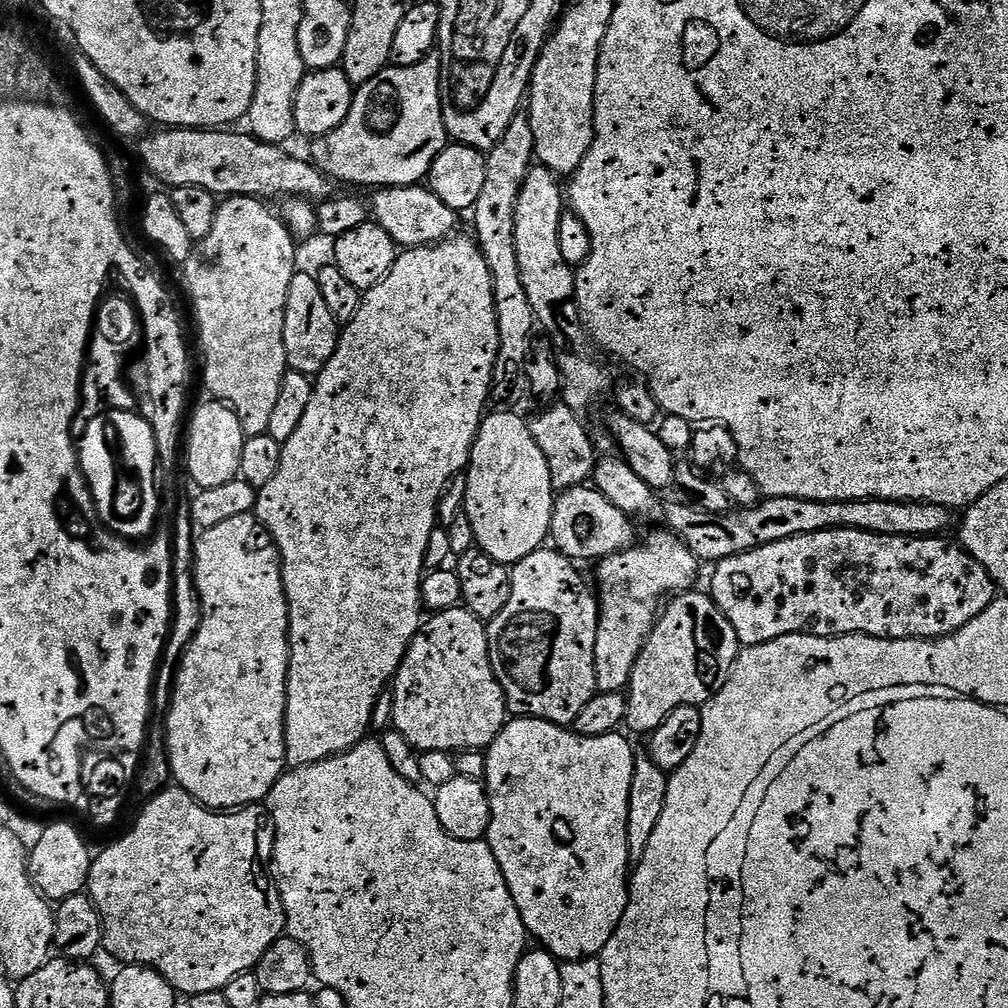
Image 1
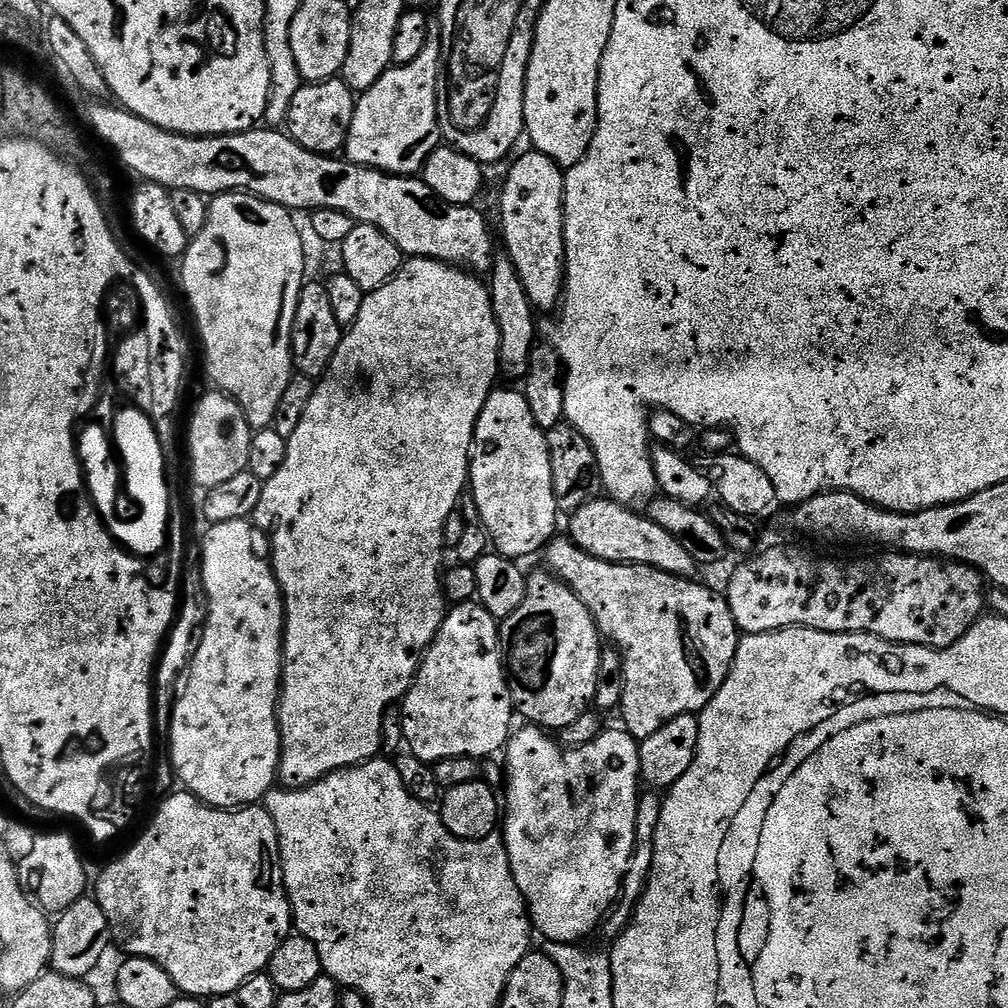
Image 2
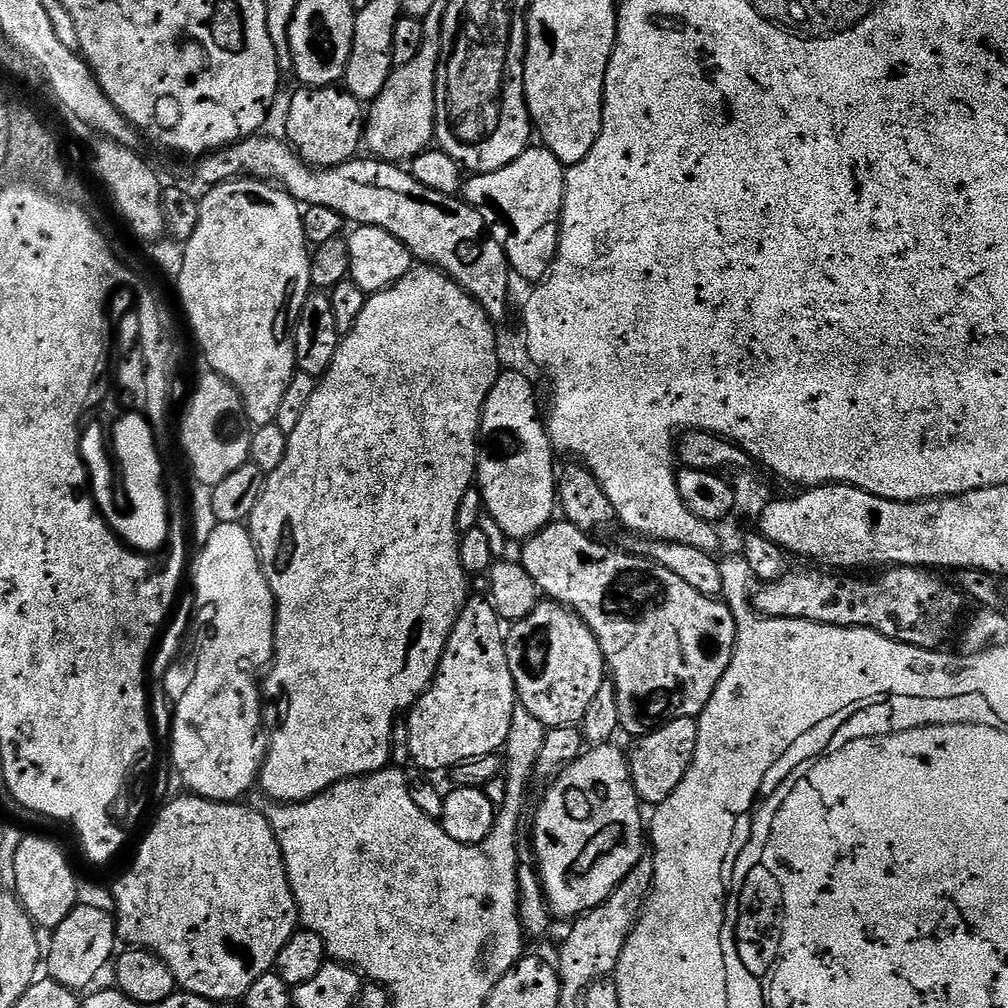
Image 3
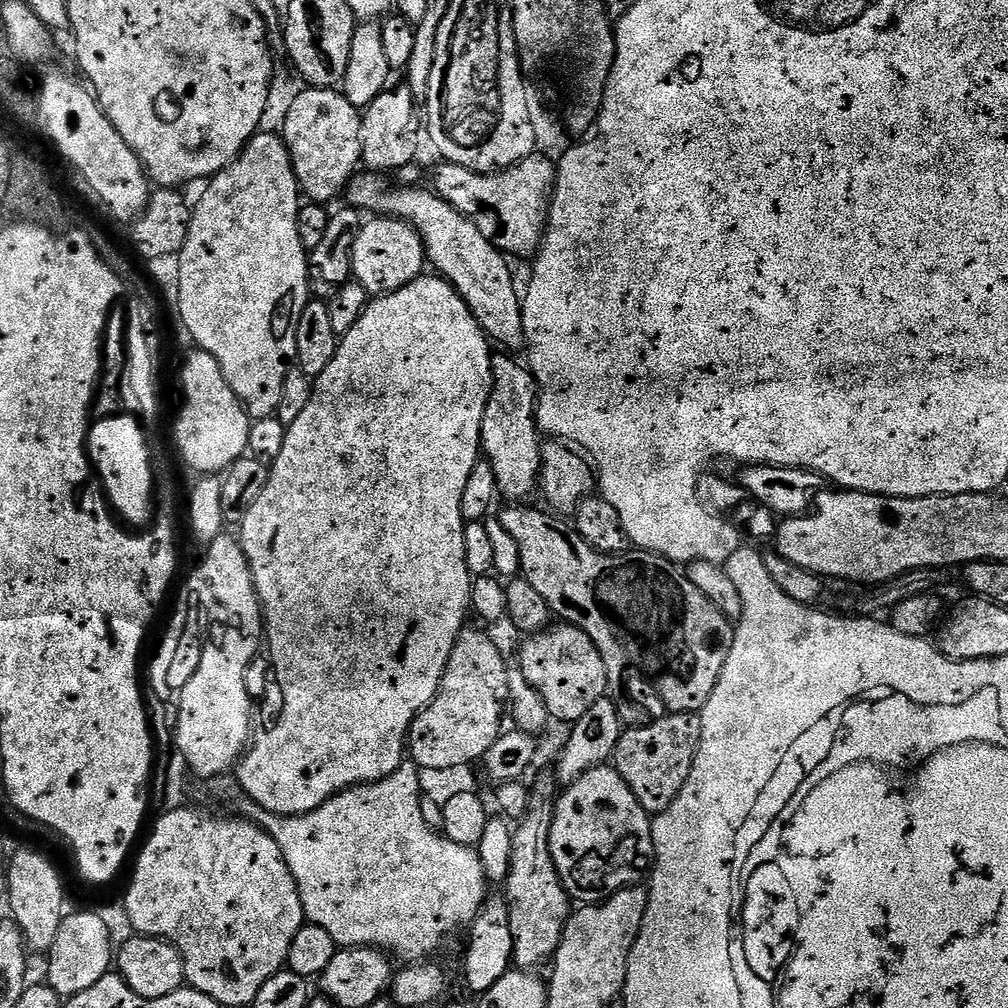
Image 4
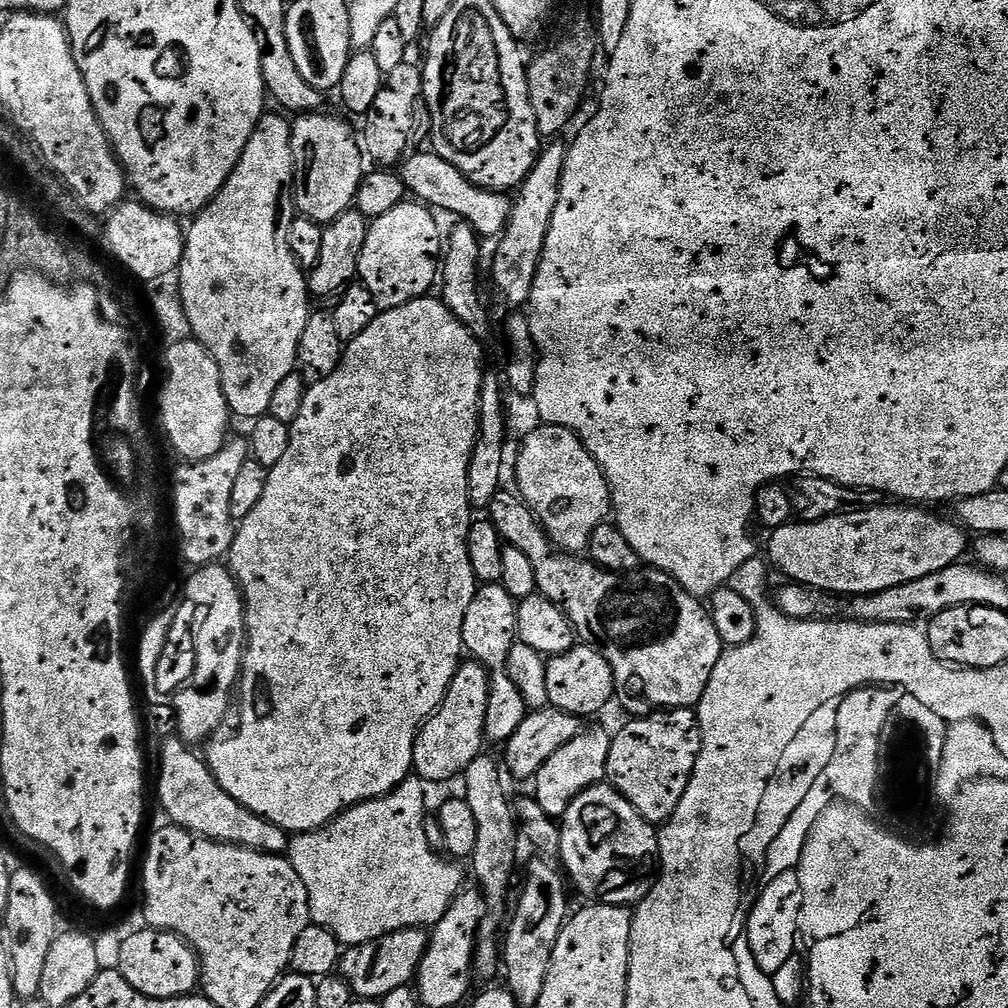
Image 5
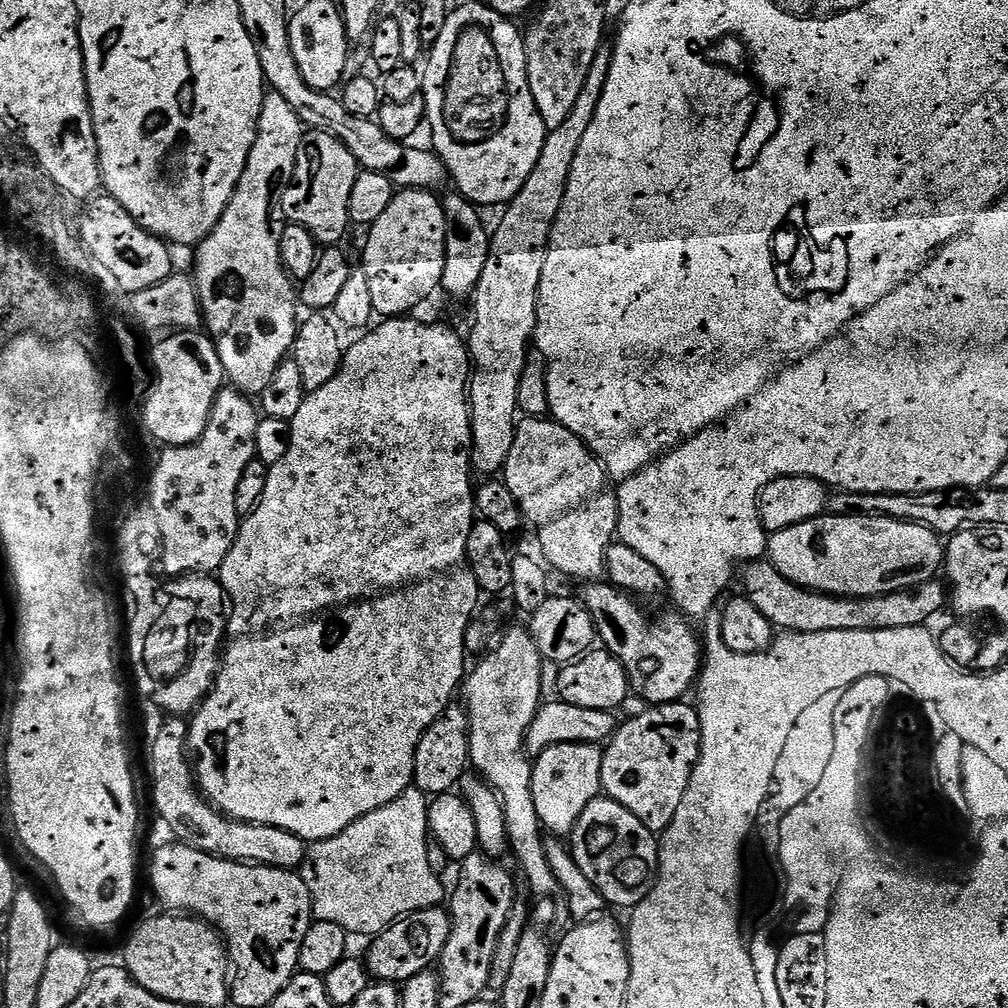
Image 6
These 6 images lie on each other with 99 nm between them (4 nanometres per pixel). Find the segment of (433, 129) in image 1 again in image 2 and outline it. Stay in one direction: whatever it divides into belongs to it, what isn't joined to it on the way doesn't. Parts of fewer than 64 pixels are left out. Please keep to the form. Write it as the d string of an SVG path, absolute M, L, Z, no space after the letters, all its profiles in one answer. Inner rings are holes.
M433 34L414 62L389 68L370 90L359 93L343 155L353 164L376 168L393 176L419 173L432 152L442 144L442 112L436 109L439 84L441 87L442 49L439 35Z

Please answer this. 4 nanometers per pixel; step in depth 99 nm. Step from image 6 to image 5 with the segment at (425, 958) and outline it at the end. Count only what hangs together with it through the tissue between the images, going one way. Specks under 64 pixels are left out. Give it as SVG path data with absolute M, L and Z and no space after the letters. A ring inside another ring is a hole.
M407 928L365 944L345 947L340 958L339 975L350 986L353 997L383 1001L394 990L409 987L415 981L416 972L428 949L429 939L429 933L425 929Z

